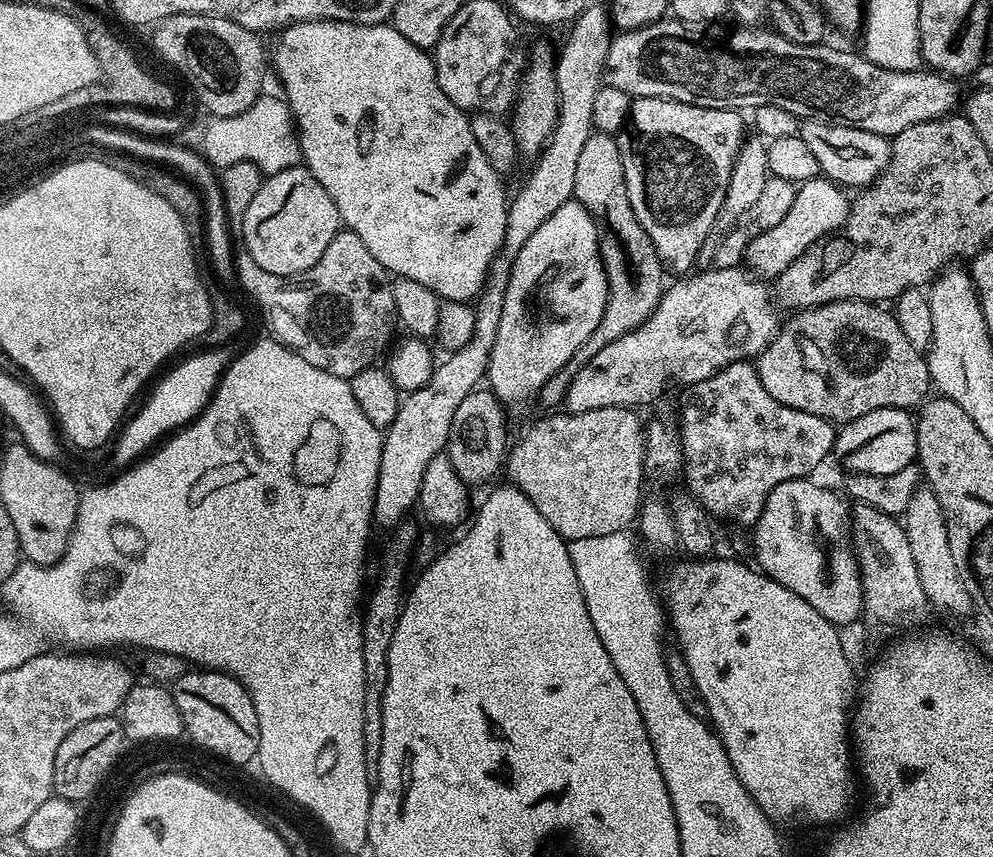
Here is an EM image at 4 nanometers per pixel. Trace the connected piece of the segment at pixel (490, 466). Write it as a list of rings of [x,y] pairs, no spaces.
[[[477,388],[462,400],[451,423],[446,454],[459,477],[470,486],[490,479],[505,463],[510,439],[506,428],[506,408],[488,388]]]

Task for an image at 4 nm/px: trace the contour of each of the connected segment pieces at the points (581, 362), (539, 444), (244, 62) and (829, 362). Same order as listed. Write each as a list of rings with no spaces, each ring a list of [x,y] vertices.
[[[595,131],[586,140],[574,170],[574,188],[573,197],[598,221],[601,256],[607,271],[608,298],[606,310],[594,333],[574,352],[570,361],[540,388],[538,400],[546,406],[559,407],[579,370],[603,347],[640,326],[657,308],[666,287],[666,270],[630,205],[619,141],[611,133]]]
[[[603,408],[602,410],[586,410],[585,412],[574,412],[563,414],[564,416],[548,416],[545,420],[540,420],[520,441],[513,443],[510,448],[510,455],[506,460],[506,472],[512,475],[511,483],[520,491],[526,493],[528,500],[538,506],[542,518],[554,526],[554,530],[564,539],[565,542],[577,540],[578,538],[598,538],[602,534],[614,534],[631,529],[637,523],[640,515],[640,505],[642,495],[640,491],[644,488],[644,438],[646,435],[646,424],[640,421],[639,411],[631,408]]]
[[[174,14],[170,18],[160,21],[159,24],[155,25],[151,29],[152,32],[152,44],[156,47],[156,52],[169,64],[172,68],[177,68],[182,75],[188,79],[190,87],[196,91],[196,96],[200,99],[200,104],[205,108],[206,111],[212,112],[213,117],[217,116],[233,116],[234,114],[242,114],[246,110],[250,110],[250,106],[254,106],[254,102],[259,100],[262,93],[265,91],[264,88],[264,60],[266,64],[266,52],[264,56],[264,44],[259,35],[255,32],[251,32],[248,28],[238,26],[238,22],[230,22],[226,18],[218,18],[217,16],[207,16],[206,14]]]
[[[835,300],[819,304],[817,308],[797,311],[793,315],[796,317],[777,331],[776,337],[755,361],[762,386],[766,386],[770,398],[782,402],[782,406],[790,406],[806,414],[818,414],[837,426],[862,418],[862,414],[870,414],[870,410],[912,410],[923,405],[929,395],[927,392],[930,392],[927,359],[917,348],[910,346],[910,338],[902,334],[902,326],[898,326],[895,315],[884,308],[887,307],[867,300]]]

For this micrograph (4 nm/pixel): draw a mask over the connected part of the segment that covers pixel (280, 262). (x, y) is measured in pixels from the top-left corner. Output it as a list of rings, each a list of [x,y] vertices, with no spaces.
[[[297,166],[273,172],[261,183],[258,194],[246,206],[238,236],[262,270],[270,270],[275,276],[300,278],[303,272],[323,261],[330,242],[341,228],[334,198],[322,190],[322,182],[308,168]]]

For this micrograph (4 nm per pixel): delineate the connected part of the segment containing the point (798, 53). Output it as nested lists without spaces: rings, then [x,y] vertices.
[[[665,18],[613,35],[604,67],[606,83],[633,98],[666,98],[707,108],[754,110],[763,104],[782,106],[782,110],[790,110],[790,114],[800,117],[801,121],[821,120],[889,138],[902,134],[906,126],[941,120],[955,113],[962,100],[962,92],[960,96],[960,88],[956,85],[959,83],[938,72],[886,70],[862,54],[856,53],[855,56],[852,52],[831,48],[828,42],[802,46],[782,38],[775,30],[764,29],[764,26],[720,26],[716,22],[691,24],[685,20]]]

